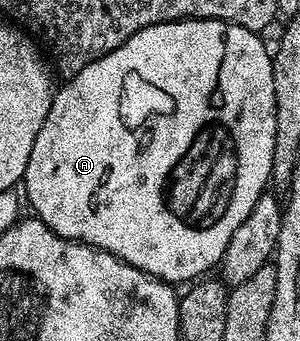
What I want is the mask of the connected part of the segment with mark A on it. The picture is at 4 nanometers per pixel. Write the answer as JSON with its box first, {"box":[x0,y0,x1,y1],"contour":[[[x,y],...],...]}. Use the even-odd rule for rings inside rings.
{"box":[22,21,276,283],"contour":[[[167,21],[130,35],[126,43],[82,67],[78,75],[67,78],[64,86],[55,90],[46,123],[42,123],[42,131],[38,131],[38,139],[34,139],[34,151],[30,151],[30,163],[26,163],[22,189],[28,192],[31,212],[58,235],[71,241],[81,241],[84,245],[93,245],[96,249],[105,249],[107,253],[113,253],[162,281],[192,283],[203,278],[207,269],[215,270],[224,258],[234,231],[242,227],[254,203],[258,203],[260,196],[269,188],[272,175],[276,134],[274,71],[272,53],[260,37],[263,36],[259,32],[228,21]]]}

